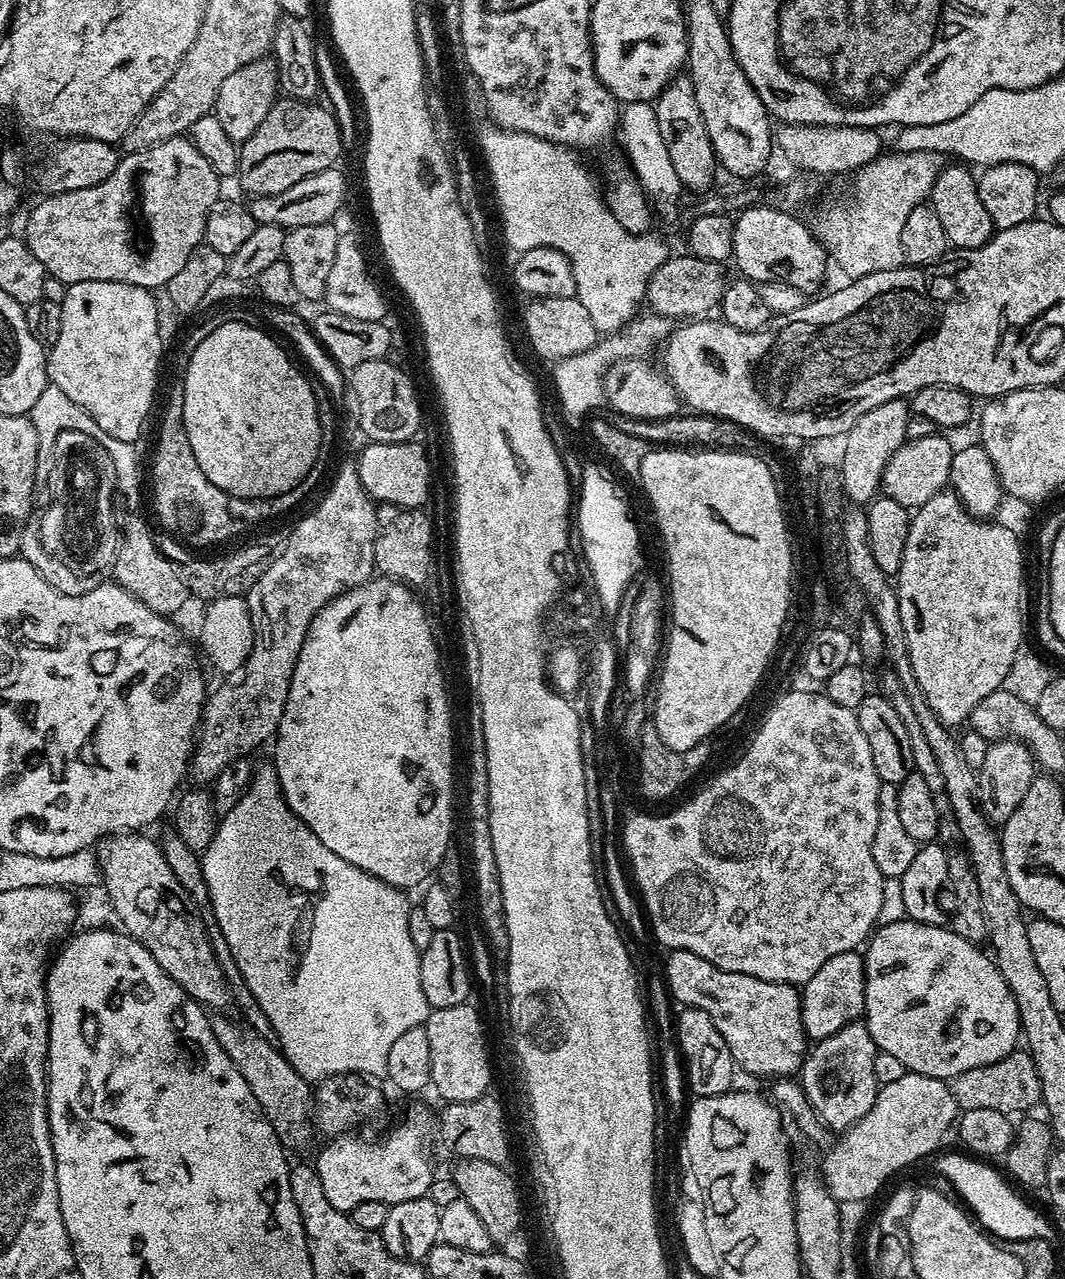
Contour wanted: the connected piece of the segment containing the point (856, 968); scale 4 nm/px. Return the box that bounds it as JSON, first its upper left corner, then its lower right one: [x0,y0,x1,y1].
[800,951,868,1042]

